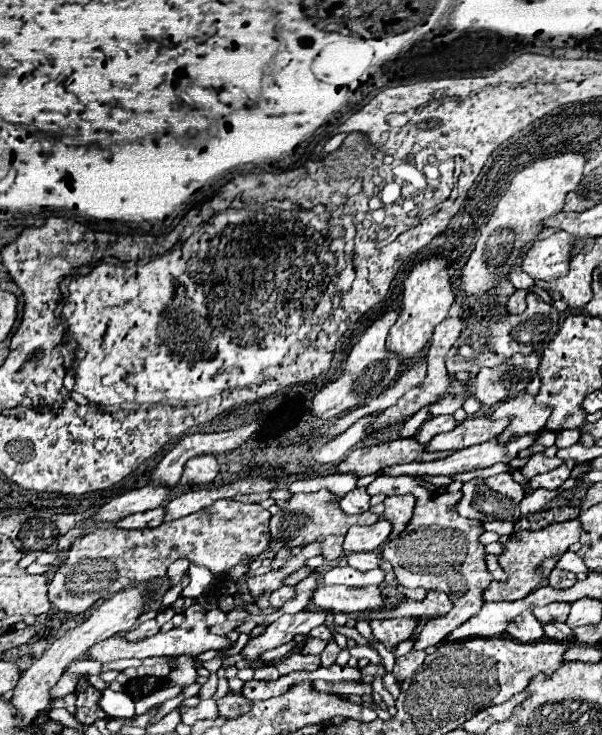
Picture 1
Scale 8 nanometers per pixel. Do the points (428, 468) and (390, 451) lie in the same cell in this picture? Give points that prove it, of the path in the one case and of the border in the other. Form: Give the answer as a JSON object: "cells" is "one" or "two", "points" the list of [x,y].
{"cells":"two","points":[[379,473],[388,467],[401,464],[436,462],[438,459],[445,459],[453,455],[453,452]]}

